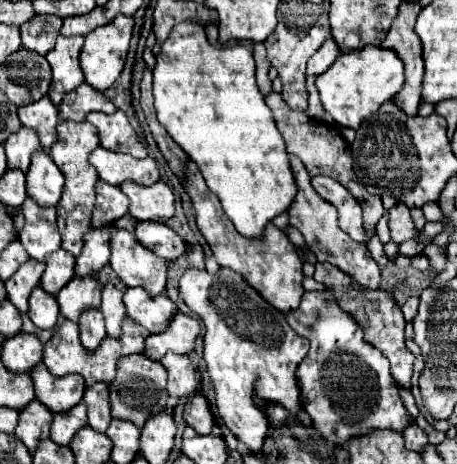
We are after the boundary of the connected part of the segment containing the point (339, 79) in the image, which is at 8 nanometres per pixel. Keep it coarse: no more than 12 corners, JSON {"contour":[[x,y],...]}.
{"contour":[[390,49],[342,53],[316,77],[324,109],[358,129],[404,85]]}

